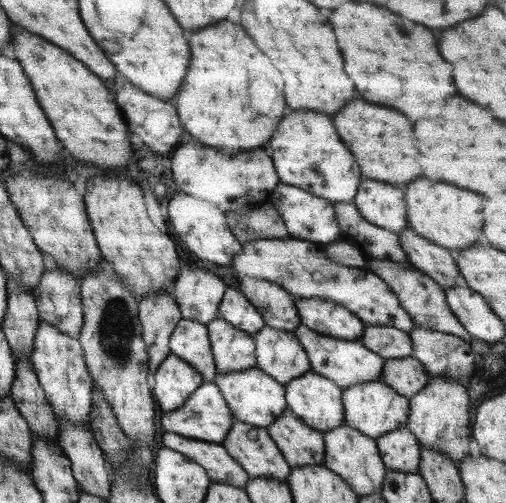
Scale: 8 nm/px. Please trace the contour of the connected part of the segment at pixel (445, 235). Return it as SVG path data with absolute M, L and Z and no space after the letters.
M414 180L404 196L406 203L406 218L409 228L428 242L441 246L454 253L468 248L476 240L482 240L482 216L480 216L480 202L478 194L468 190L460 190L442 182L430 180Z

